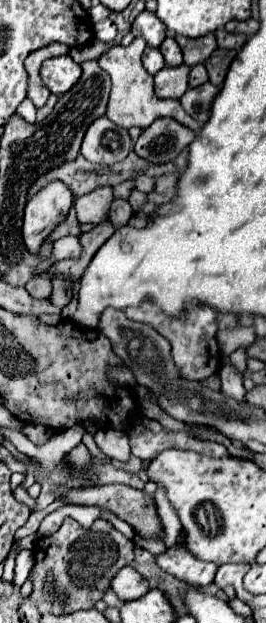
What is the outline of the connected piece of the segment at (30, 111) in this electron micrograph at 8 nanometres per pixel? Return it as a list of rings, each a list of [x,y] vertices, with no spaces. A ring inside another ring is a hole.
[[[26,98],[24,102],[20,102],[20,106],[16,108],[16,112],[18,112],[26,122],[34,122],[34,120],[36,120],[36,108],[34,108],[34,104],[30,104],[30,98]]]

